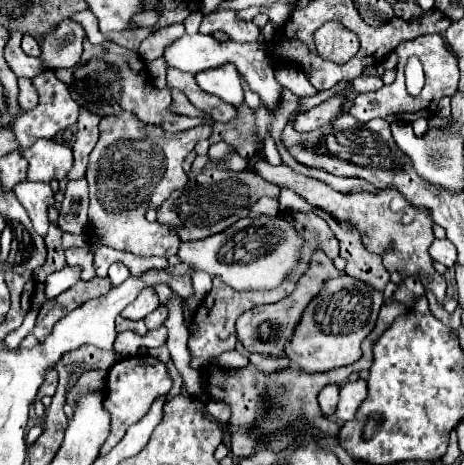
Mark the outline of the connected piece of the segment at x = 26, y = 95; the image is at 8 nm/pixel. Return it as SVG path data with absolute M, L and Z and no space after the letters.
M21 77L17 83L19 83L19 97L17 97L17 101L19 101L19 107L21 107L23 111L27 111L27 109L33 109L33 107L37 105L37 91L33 89L31 81Z

